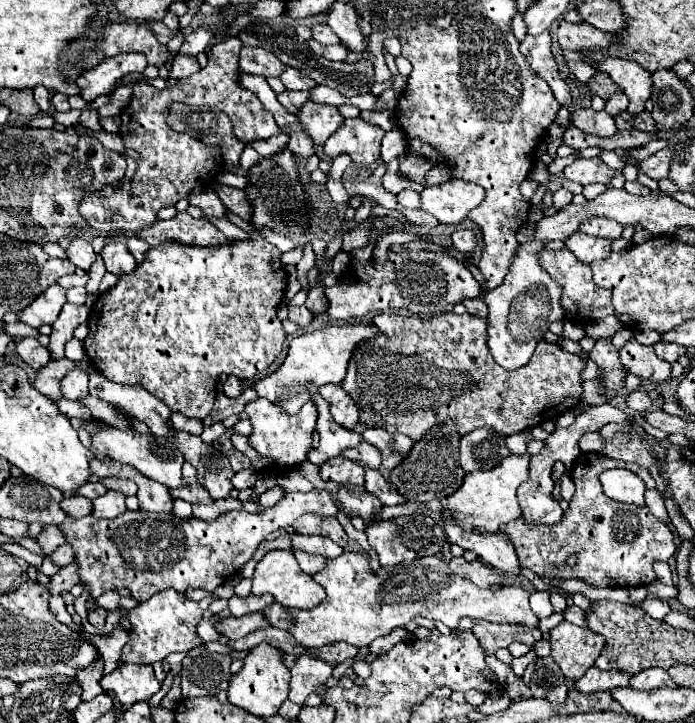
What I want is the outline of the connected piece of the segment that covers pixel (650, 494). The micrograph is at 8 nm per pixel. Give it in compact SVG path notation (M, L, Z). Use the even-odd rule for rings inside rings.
M657 489L645 491L645 505L649 505L649 509L655 511L655 515L657 515L663 523L667 523L667 509L665 509L663 497L661 497L661 493L659 493Z

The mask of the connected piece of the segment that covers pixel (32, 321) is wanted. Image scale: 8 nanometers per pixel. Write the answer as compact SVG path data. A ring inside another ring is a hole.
M55 283L49 289L45 289L45 293L41 293L37 297L37 301L33 301L33 305L29 305L29 309L25 309L25 313L19 313L19 321L21 323L29 323L31 327L41 327L43 323L53 323L61 311L61 307L67 303L65 297L65 289Z

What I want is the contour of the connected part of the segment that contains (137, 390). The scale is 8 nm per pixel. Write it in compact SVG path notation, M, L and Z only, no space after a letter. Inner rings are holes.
M91 373L89 375L89 393L93 397L99 397L99 399L123 409L131 417L143 421L151 429L153 435L161 435L161 437L171 435L171 429L167 427L171 411L169 411L169 407L163 405L163 401L153 397L149 391L145 391L137 385L119 385L119 383L109 381L101 373Z

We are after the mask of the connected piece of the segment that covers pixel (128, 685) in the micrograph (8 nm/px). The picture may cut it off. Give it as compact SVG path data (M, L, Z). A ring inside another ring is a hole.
M121 663L115 671L107 673L99 685L103 691L111 691L123 707L129 707L137 701L147 701L153 697L161 683L153 675L151 665L133 665L133 663Z

